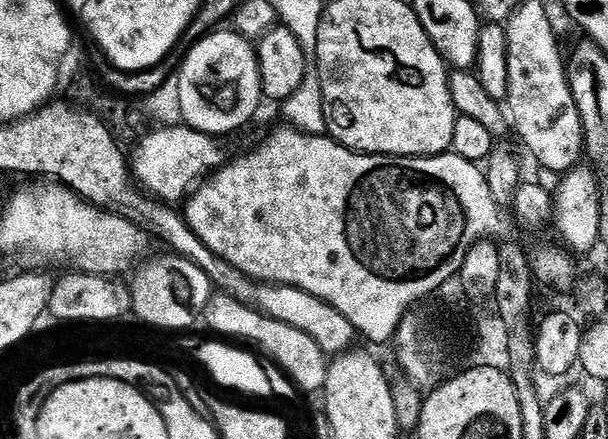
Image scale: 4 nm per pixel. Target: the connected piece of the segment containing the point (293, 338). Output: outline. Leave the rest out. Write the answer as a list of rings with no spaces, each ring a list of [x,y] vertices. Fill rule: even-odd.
[[[225,293],[213,294],[212,300],[210,301],[208,319],[213,336],[223,337],[228,341],[240,341],[236,339],[245,339],[246,342],[253,343],[253,345],[248,345],[264,353],[269,349],[269,344],[272,343],[272,355],[276,358],[277,365],[281,367],[277,368],[279,368],[299,390],[300,387],[304,391],[323,392],[325,390],[324,382],[328,376],[329,356],[325,355],[315,341],[306,333],[302,332],[302,330],[284,323],[273,324],[271,320],[267,319],[263,311],[259,309],[250,310],[247,304],[240,303]]]

